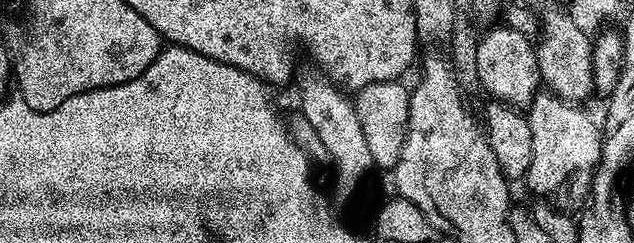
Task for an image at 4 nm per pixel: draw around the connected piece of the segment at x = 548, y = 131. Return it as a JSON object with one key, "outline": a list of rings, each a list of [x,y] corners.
{"outline":[[[540,92],[526,108],[530,137],[534,140],[526,185],[536,196],[556,194],[557,203],[566,201],[568,194],[575,190],[587,191],[592,185],[596,166],[600,163],[601,127],[586,111],[576,106],[579,105],[551,92]]]}

